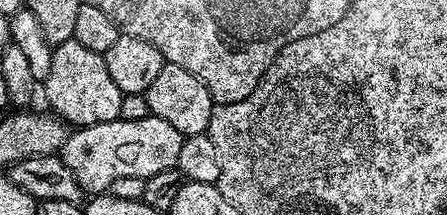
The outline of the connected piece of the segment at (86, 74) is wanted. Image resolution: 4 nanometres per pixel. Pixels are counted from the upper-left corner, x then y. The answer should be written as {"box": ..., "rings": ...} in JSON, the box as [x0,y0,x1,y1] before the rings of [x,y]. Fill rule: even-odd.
{"box":[45,40,124,128],"rings":[[[70,40],[54,45],[51,53],[53,54],[53,66],[49,68],[45,87],[47,87],[48,104],[46,107],[54,115],[75,128],[119,119],[121,98],[124,95],[121,90],[117,90],[103,61],[102,52],[88,50],[85,46],[81,46],[81,42]]]}

